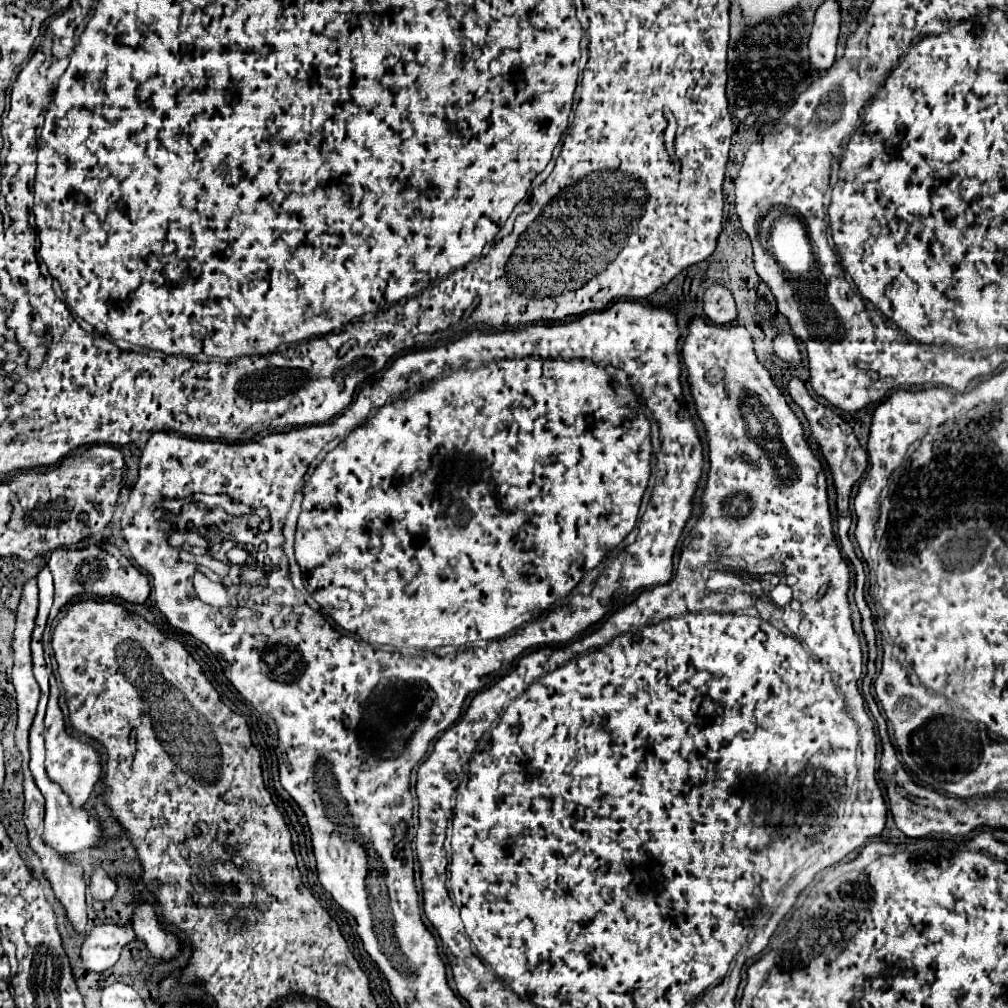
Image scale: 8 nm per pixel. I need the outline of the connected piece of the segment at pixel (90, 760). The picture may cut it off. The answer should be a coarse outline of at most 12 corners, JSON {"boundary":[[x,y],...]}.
{"boundary":[[50,677],[46,731],[48,777],[78,809],[100,779],[100,757],[66,733]]}

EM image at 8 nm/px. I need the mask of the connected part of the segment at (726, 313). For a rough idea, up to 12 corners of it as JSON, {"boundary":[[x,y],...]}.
{"boundary":[[718,285],[706,291],[704,311],[720,325],[736,319],[730,291]]}

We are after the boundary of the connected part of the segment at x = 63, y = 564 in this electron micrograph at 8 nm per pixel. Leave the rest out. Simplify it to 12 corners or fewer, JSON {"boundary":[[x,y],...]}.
{"boundary":[[112,545],[56,549],[54,619],[72,597],[144,603],[150,581]]}

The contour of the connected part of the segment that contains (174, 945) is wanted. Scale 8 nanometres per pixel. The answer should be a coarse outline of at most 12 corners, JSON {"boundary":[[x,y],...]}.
{"boundary":[[150,905],[136,907],[136,937],[156,959],[172,959],[180,947],[162,931]]}

